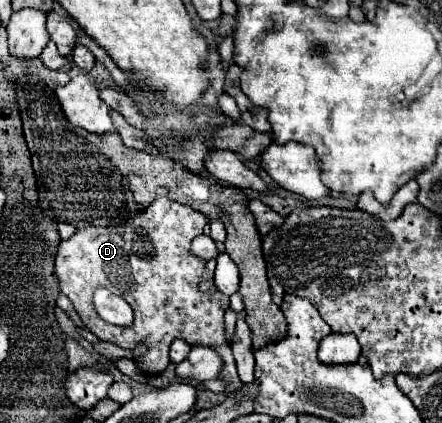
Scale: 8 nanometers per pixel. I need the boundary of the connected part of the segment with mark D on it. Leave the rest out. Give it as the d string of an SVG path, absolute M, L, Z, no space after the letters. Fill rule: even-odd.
M165 196L157 198L151 206L145 208L145 212L137 212L133 216L129 216L123 224L119 226L89 226L85 230L77 230L69 240L61 240L57 256L55 256L55 274L59 278L61 284L61 292L67 294L67 298L73 302L77 314L81 316L83 324L99 338L105 342L113 342L121 348L135 348L139 342L145 342L149 346L147 354L137 358L141 368L147 374L155 374L155 372L163 372L167 368L167 352L171 346L171 340L175 338L183 338L185 342L189 342L191 346L195 344L203 344L203 346L213 346L217 352L221 352L223 362L225 362L225 370L221 372L221 378L229 380L231 386L227 386L225 394L233 394L241 380L237 376L235 370L235 360L233 360L233 352L231 346L225 338L225 326L223 326L223 314L225 308L229 306L229 298L223 296L221 292L217 294L203 294L199 292L197 284L199 278L205 272L205 260L195 258L189 252L189 244L195 236L203 234L203 226L209 222L209 218L185 204L177 204ZM95 286L105 286L109 288L113 294L119 294L123 300L127 300L127 304L133 308L135 312L135 320L131 326L113 326L105 324L93 308L93 290Z

